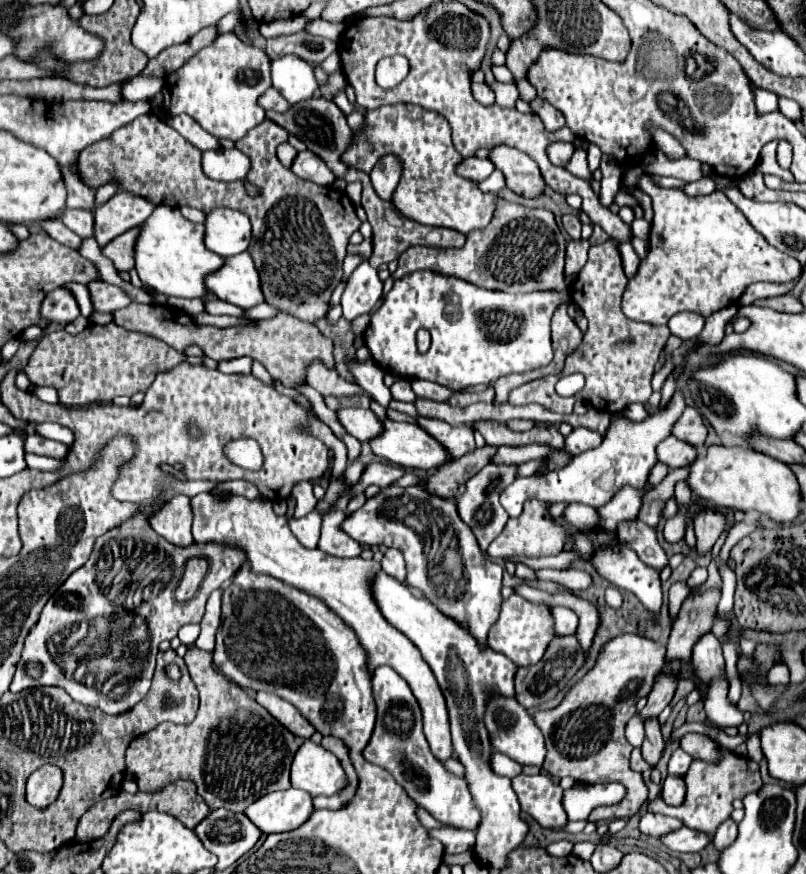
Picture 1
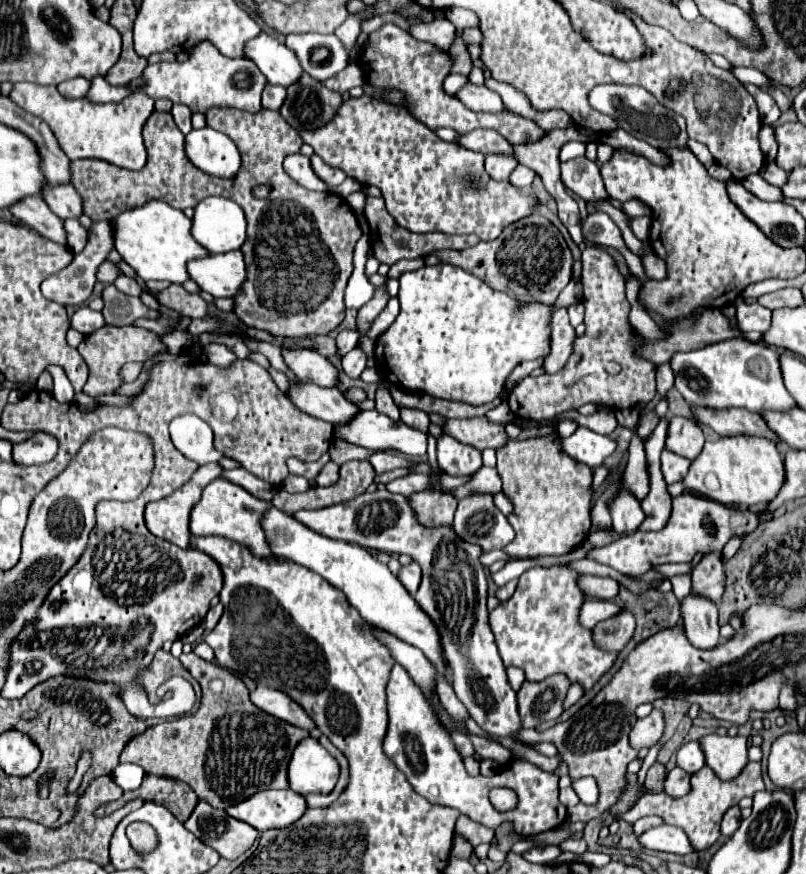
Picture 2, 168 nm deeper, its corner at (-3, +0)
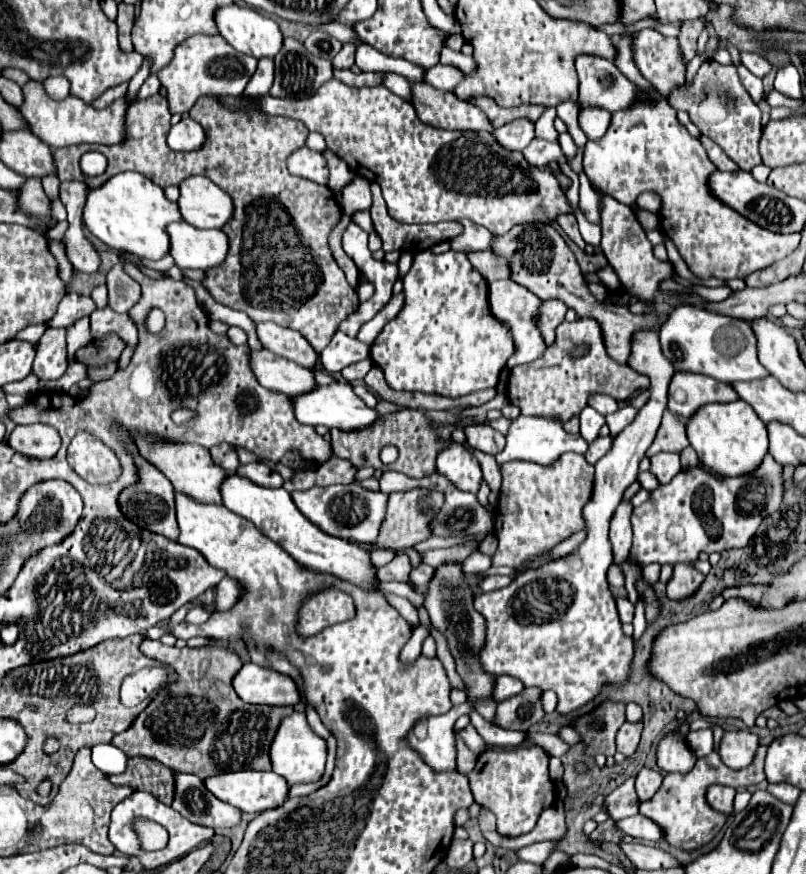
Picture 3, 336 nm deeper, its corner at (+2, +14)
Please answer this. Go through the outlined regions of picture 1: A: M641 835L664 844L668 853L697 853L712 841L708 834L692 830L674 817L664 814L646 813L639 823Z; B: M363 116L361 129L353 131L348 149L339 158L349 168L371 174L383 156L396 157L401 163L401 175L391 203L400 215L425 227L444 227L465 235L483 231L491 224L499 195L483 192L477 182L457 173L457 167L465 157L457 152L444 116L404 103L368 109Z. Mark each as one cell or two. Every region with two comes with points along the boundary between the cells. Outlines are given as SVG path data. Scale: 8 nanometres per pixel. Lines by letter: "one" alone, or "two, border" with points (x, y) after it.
A: two, border (683, 825), (664, 832), (657, 840)
B: one

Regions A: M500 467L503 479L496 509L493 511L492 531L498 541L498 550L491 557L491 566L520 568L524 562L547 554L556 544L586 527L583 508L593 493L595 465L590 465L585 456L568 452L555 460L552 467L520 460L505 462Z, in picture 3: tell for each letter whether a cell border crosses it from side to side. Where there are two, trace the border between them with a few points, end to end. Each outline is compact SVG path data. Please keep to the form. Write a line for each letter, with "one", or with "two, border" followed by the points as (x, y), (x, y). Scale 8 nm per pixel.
A: one

